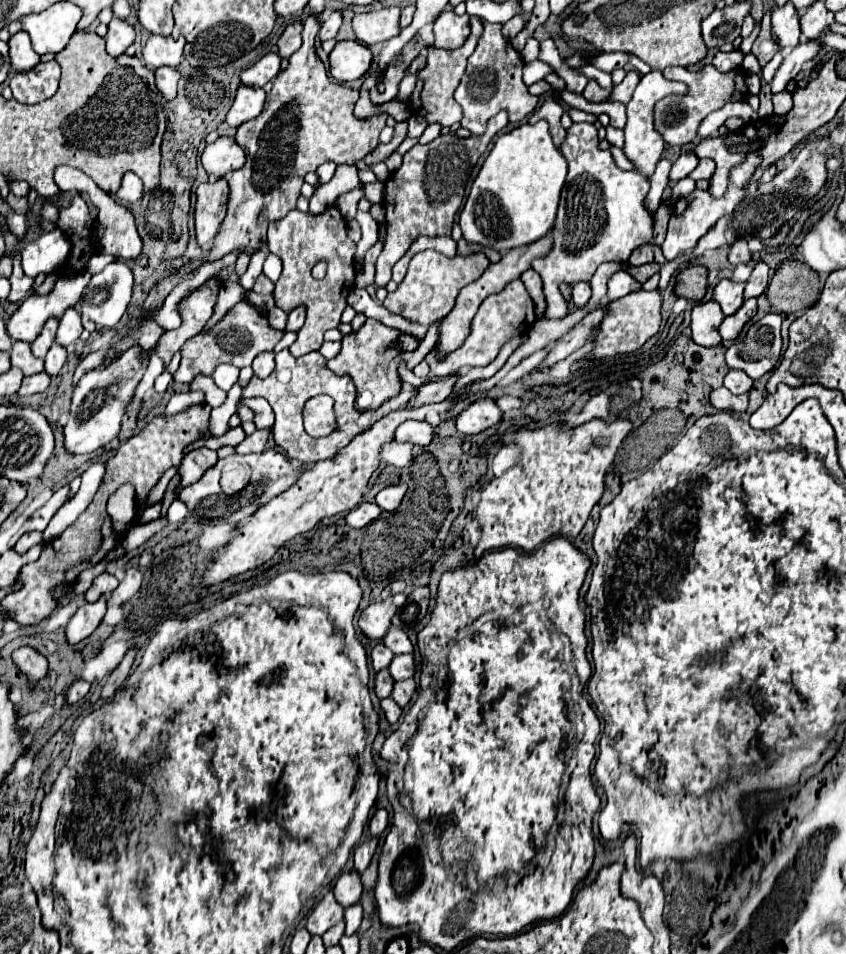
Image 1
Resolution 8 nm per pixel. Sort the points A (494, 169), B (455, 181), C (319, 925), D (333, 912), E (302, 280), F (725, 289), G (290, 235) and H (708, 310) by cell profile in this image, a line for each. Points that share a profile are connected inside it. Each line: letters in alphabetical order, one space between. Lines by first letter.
A
B
C D
E G
F
H

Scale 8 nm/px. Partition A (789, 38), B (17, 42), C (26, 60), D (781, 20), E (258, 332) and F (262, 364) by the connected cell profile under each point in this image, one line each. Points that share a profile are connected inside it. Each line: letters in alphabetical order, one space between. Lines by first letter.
A D
B C
E
F

